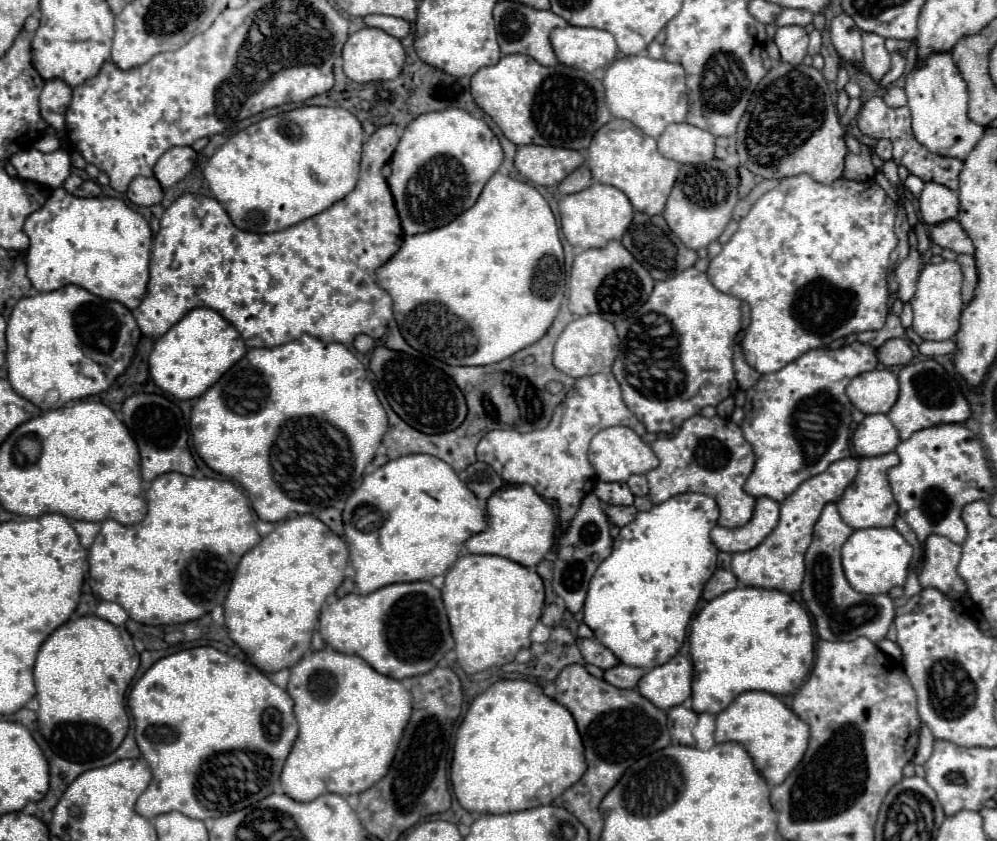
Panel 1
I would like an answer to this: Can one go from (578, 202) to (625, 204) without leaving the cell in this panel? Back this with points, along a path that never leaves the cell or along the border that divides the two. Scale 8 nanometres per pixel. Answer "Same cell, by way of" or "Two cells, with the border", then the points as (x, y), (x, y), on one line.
Same cell, by way of (602, 204)

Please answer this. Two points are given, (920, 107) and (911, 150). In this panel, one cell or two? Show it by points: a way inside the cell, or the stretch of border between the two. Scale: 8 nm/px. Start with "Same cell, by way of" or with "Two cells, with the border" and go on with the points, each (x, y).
Two cells, with the border (907, 106), (911, 112), (913, 135), (915, 135), (915, 139), (923, 147), (937, 155), (964, 160)

